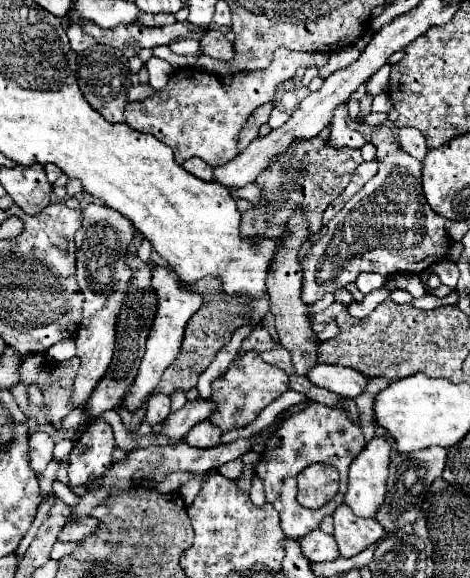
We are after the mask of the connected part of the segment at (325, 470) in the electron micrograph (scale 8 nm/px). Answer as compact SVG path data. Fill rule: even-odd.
M317 463L299 475L299 505L317 509L329 503L339 491L339 473L333 465Z

